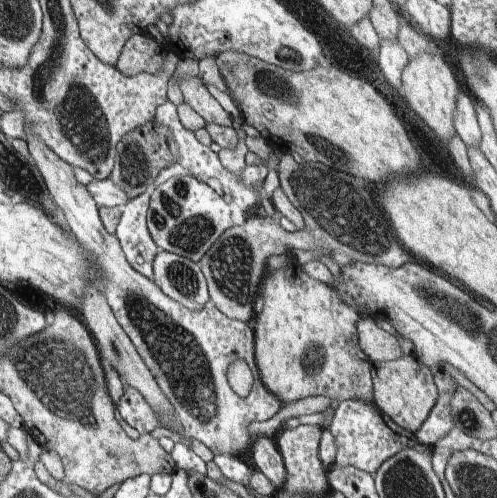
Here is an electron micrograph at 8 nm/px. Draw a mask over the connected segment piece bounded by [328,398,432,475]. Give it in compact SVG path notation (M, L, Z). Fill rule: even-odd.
M362 398L341 401L328 429L336 438L336 446L338 446L332 468L334 466L354 466L362 472L373 475L378 472L381 464L384 464L388 458L396 456L398 451L404 450L404 448L417 448L426 454L432 452L430 445L421 444L417 441L415 433L404 430L390 417L382 414L375 405L366 404L366 400L362 400Z

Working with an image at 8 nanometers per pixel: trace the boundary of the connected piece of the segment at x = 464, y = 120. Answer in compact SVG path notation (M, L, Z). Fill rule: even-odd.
M462 91L457 96L456 110L454 110L453 125L455 134L462 138L467 148L478 147L481 139L481 130L477 119L475 102Z

